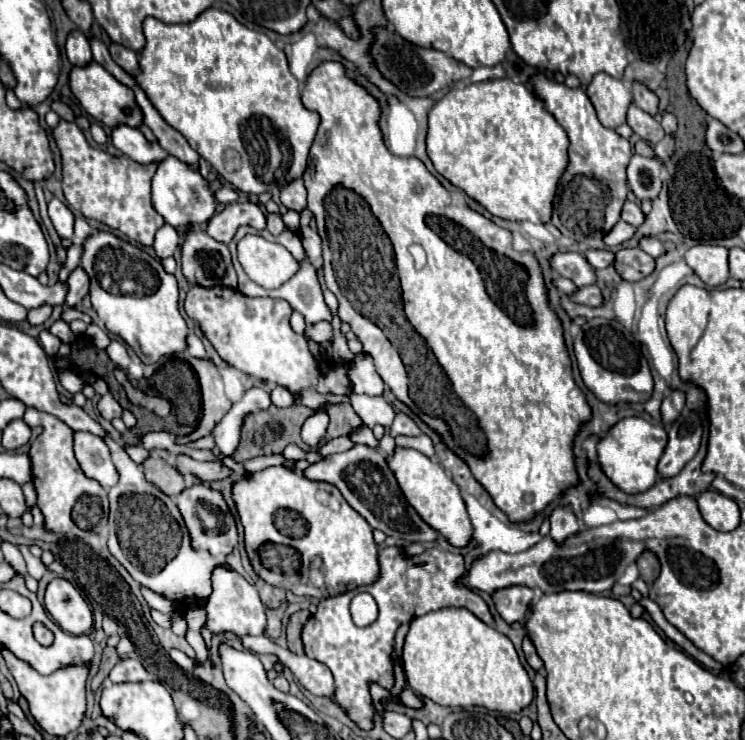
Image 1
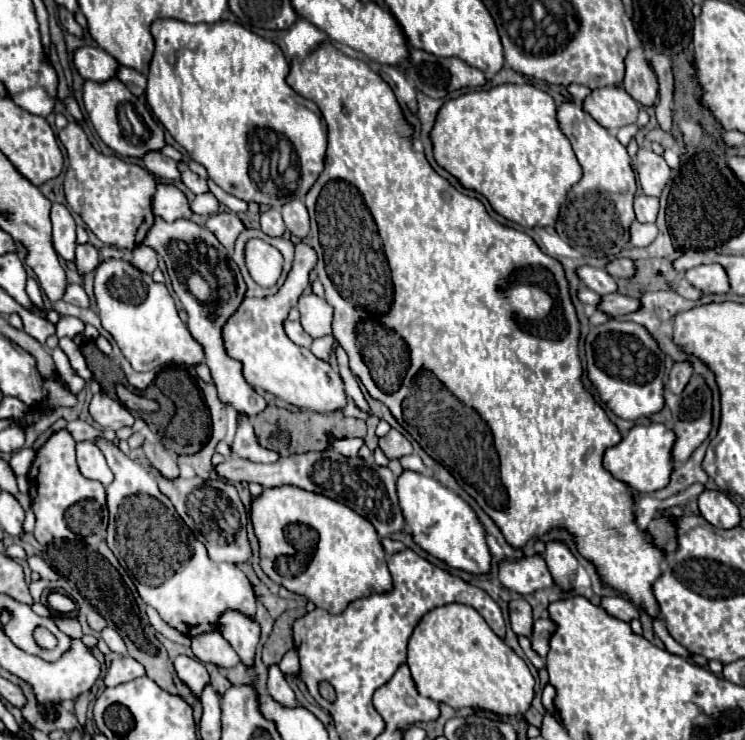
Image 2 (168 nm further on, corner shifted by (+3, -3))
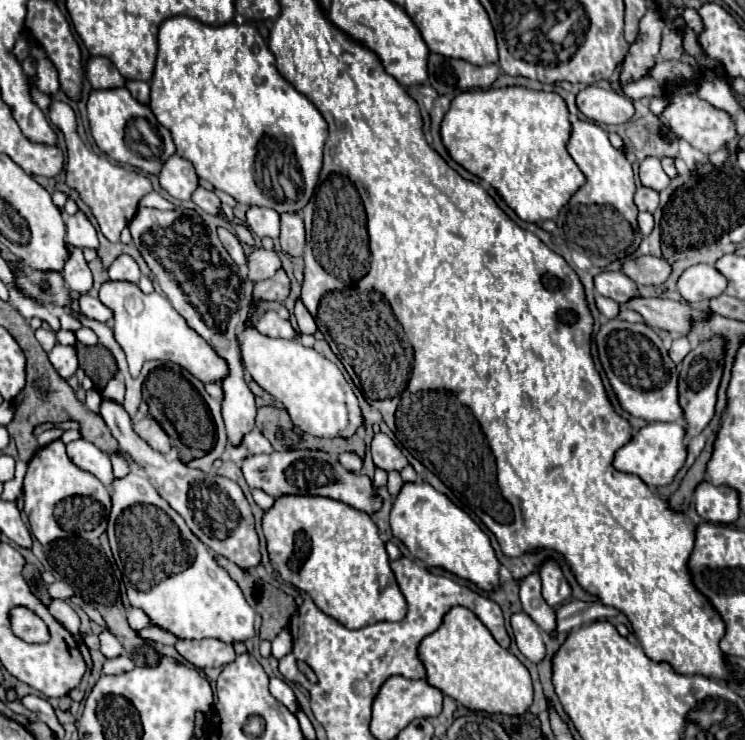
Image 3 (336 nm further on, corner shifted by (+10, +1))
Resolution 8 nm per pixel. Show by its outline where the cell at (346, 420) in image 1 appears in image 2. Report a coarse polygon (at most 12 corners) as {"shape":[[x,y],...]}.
{"shape":[[267,406],[259,444],[281,456],[365,438],[363,420]]}

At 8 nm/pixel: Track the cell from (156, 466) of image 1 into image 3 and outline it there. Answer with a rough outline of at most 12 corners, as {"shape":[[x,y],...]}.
{"shape":[[154,418],[134,424],[134,432],[160,454],[170,452],[170,438]]}

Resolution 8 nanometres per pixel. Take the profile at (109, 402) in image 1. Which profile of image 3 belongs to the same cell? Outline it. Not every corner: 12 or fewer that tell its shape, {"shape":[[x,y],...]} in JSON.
{"shape":[[120,376],[108,382],[102,398],[116,404],[124,402],[124,384]]}

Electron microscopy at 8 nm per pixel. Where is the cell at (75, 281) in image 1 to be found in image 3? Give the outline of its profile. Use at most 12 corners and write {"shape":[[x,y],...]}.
{"shape":[[82,212],[64,214],[66,240],[78,248],[98,248],[96,230]]}

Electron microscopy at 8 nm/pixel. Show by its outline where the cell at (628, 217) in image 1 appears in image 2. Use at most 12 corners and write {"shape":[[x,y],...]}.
{"shape":[[637,196],[635,214],[639,222],[655,222],[659,198]]}

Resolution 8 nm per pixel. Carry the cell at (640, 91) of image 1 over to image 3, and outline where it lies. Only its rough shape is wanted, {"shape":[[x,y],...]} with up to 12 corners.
{"shape":[[650,6],[622,62],[620,86],[656,64],[662,12]]}

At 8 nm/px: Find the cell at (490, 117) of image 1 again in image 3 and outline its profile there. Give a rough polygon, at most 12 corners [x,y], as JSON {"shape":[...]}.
{"shape":[[524,86],[460,92],[450,158],[524,222],[554,220],[586,180],[568,108]]}

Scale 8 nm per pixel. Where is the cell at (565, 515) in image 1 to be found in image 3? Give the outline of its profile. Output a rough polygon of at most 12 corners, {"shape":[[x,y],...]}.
{"shape":[[556,558],[540,564],[542,596],[550,606],[572,594]]}

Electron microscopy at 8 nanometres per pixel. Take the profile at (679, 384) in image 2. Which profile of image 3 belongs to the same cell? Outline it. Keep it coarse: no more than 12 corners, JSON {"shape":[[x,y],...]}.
{"shape":[[676,336],[670,348],[670,358],[680,364],[690,352],[686,336]]}

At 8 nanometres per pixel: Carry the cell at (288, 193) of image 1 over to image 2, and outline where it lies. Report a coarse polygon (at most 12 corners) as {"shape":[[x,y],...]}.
{"shape":[[301,200],[281,208],[291,236],[307,238],[309,214]]}

